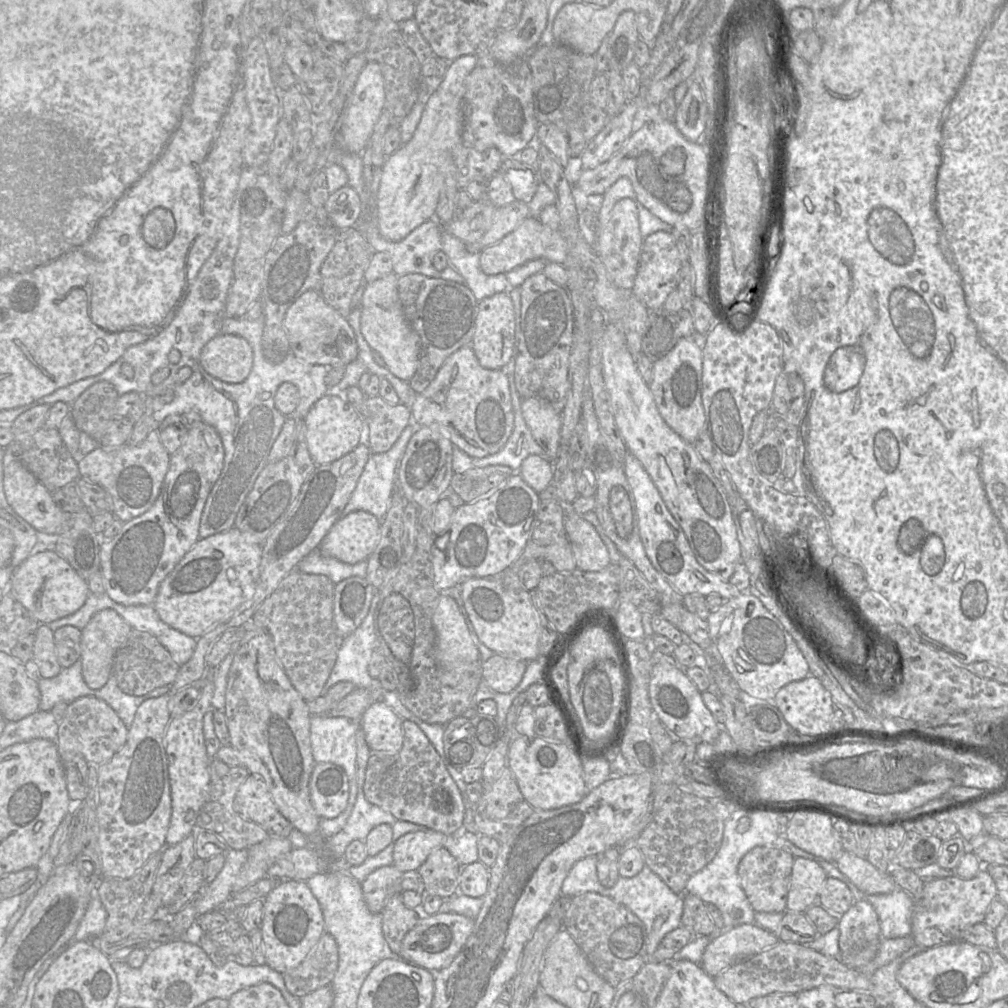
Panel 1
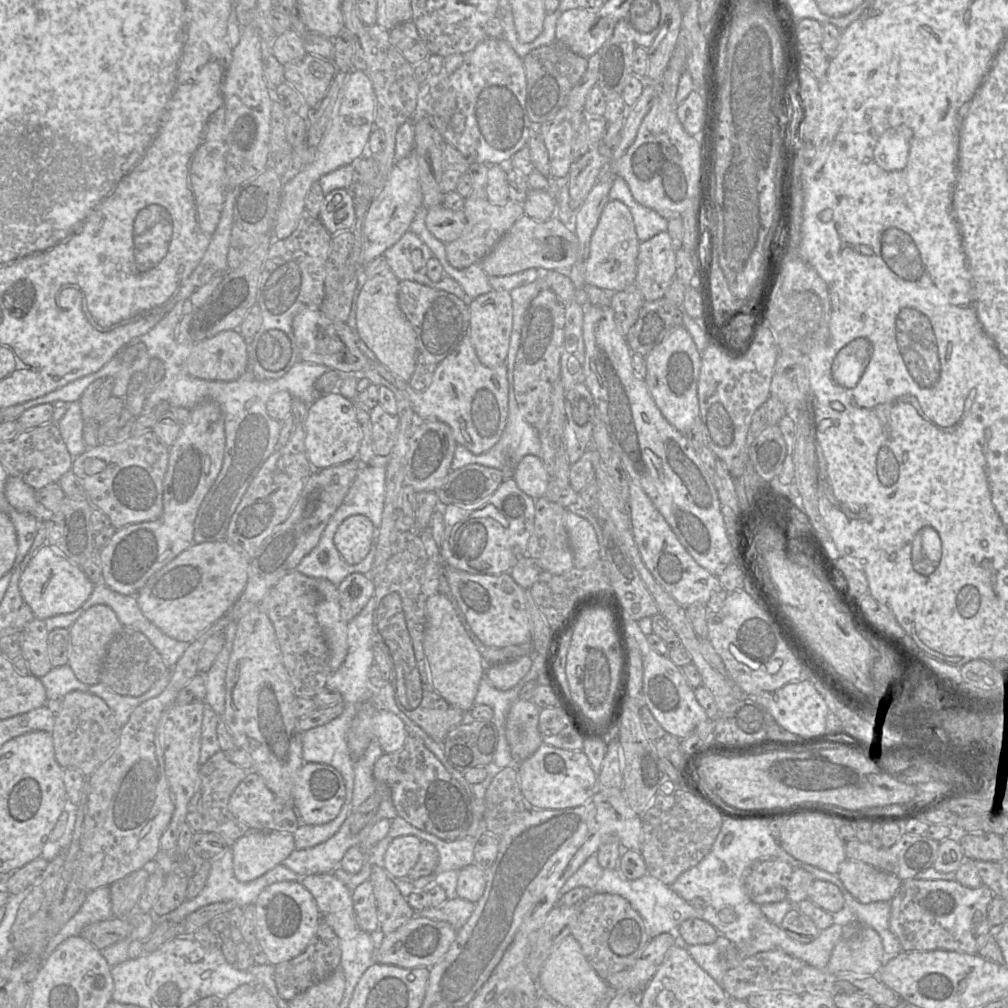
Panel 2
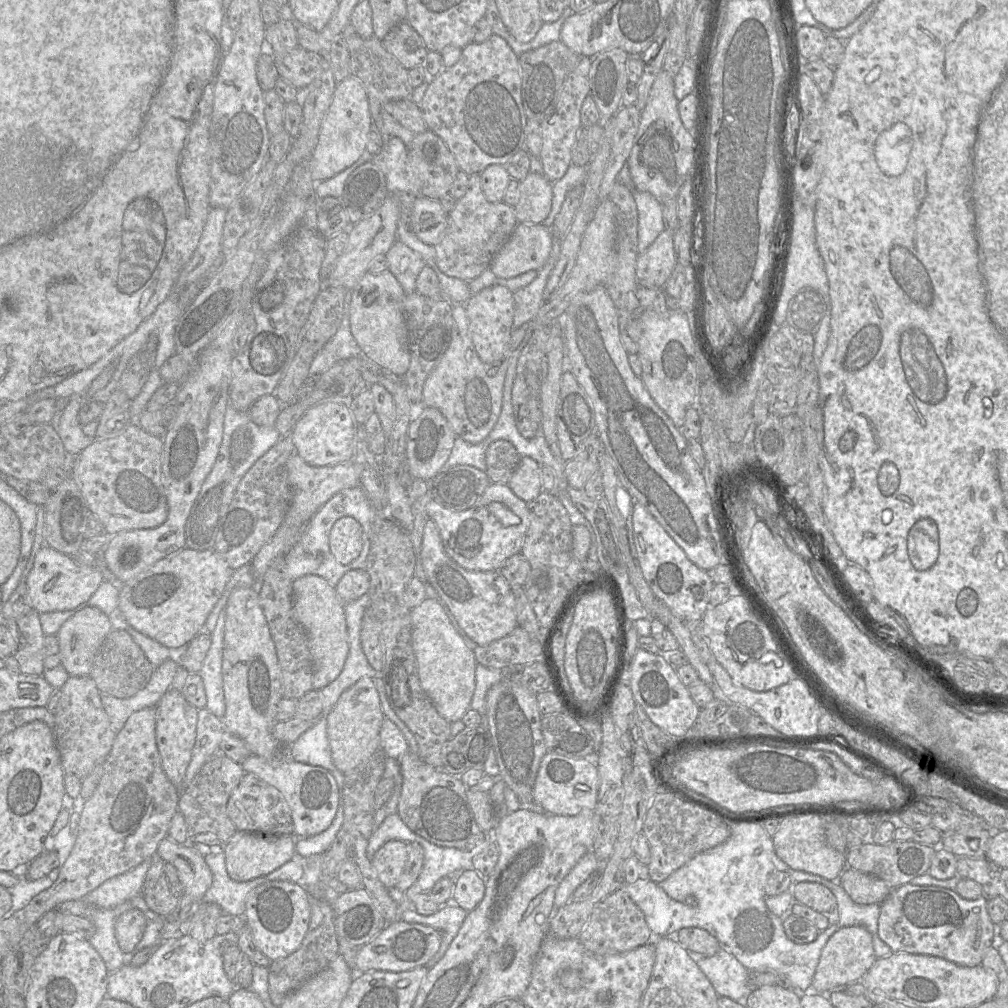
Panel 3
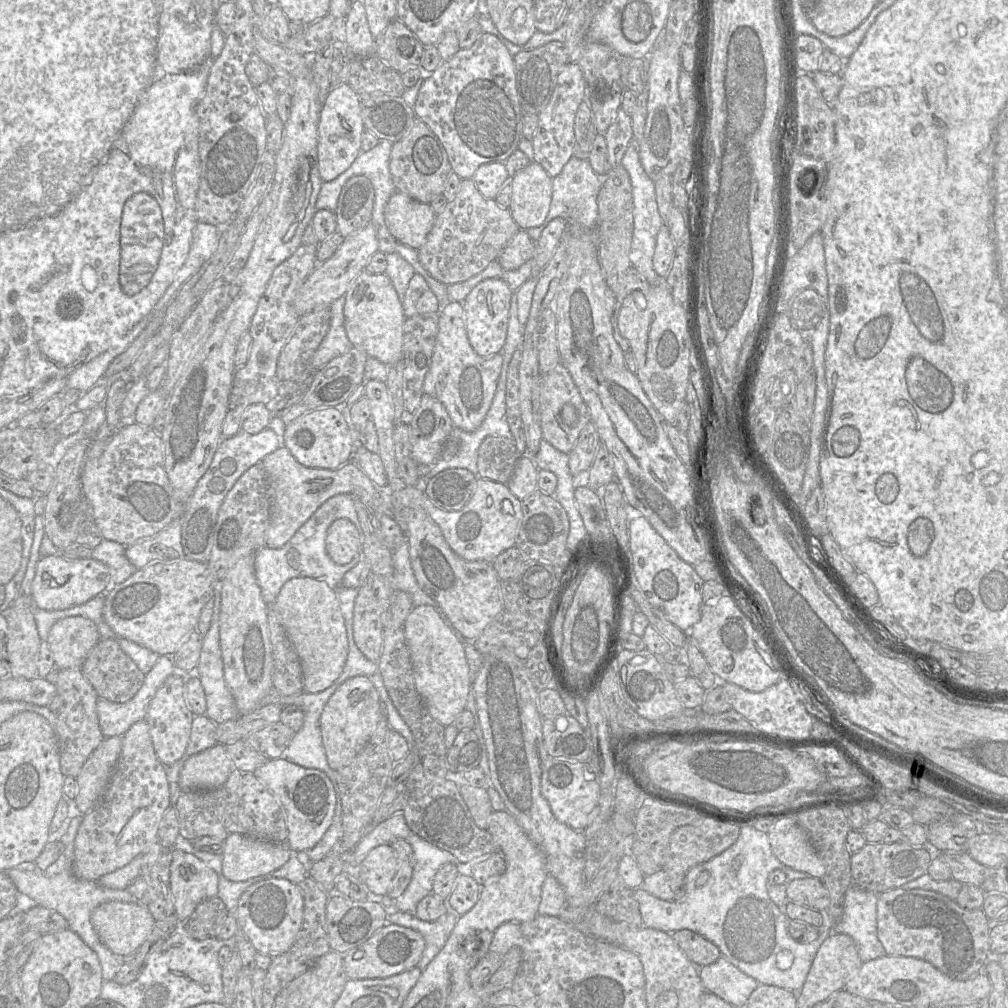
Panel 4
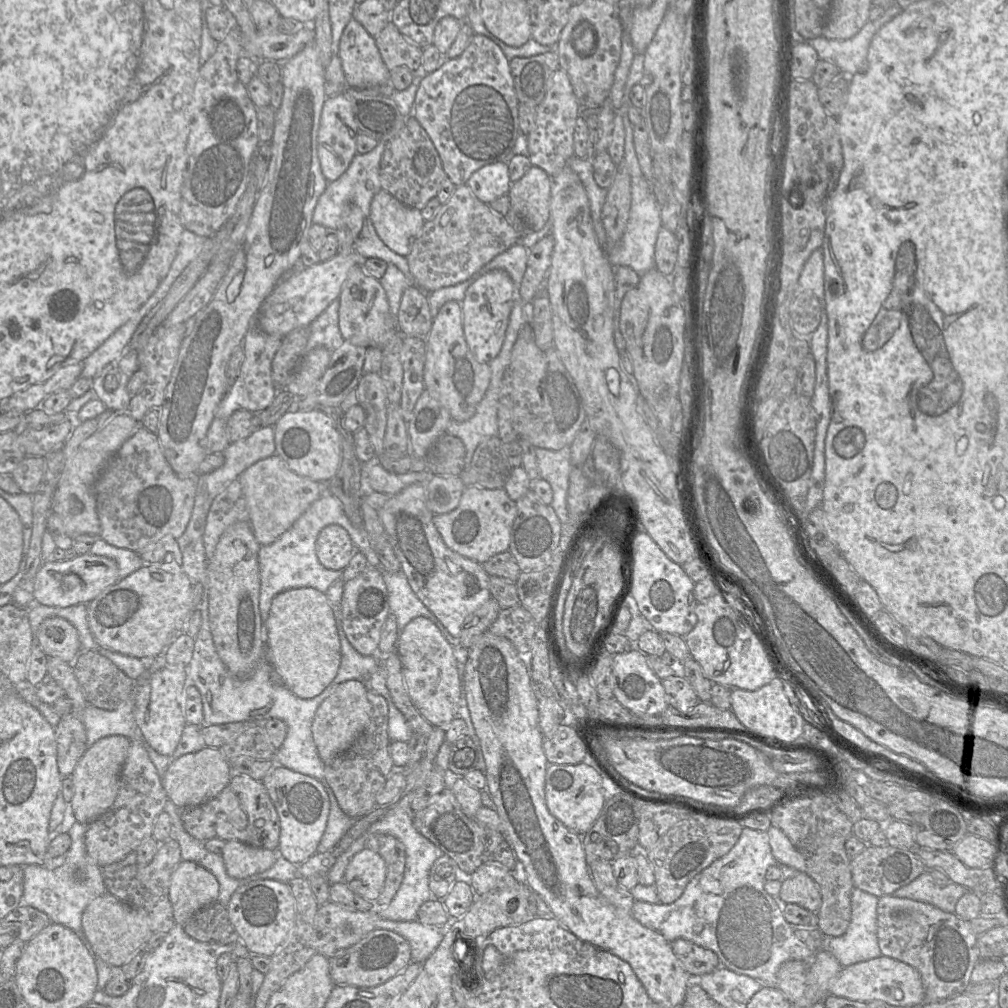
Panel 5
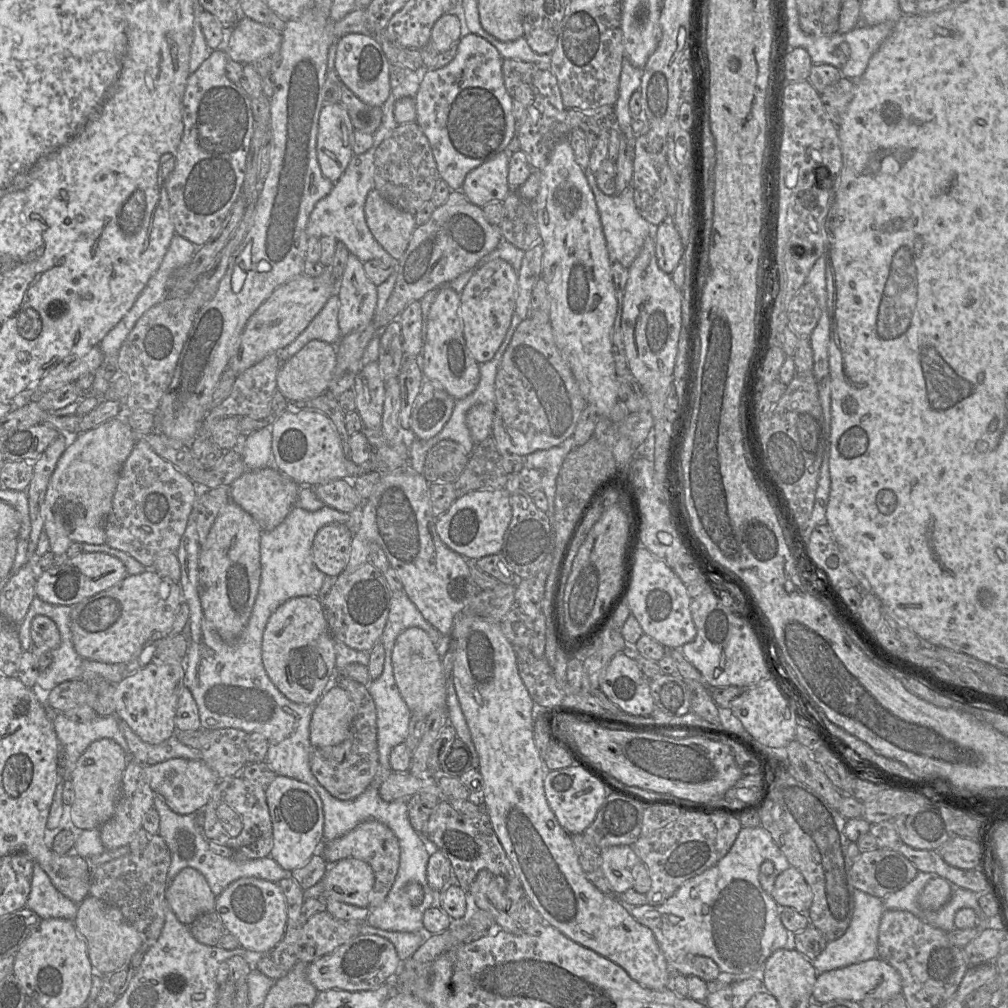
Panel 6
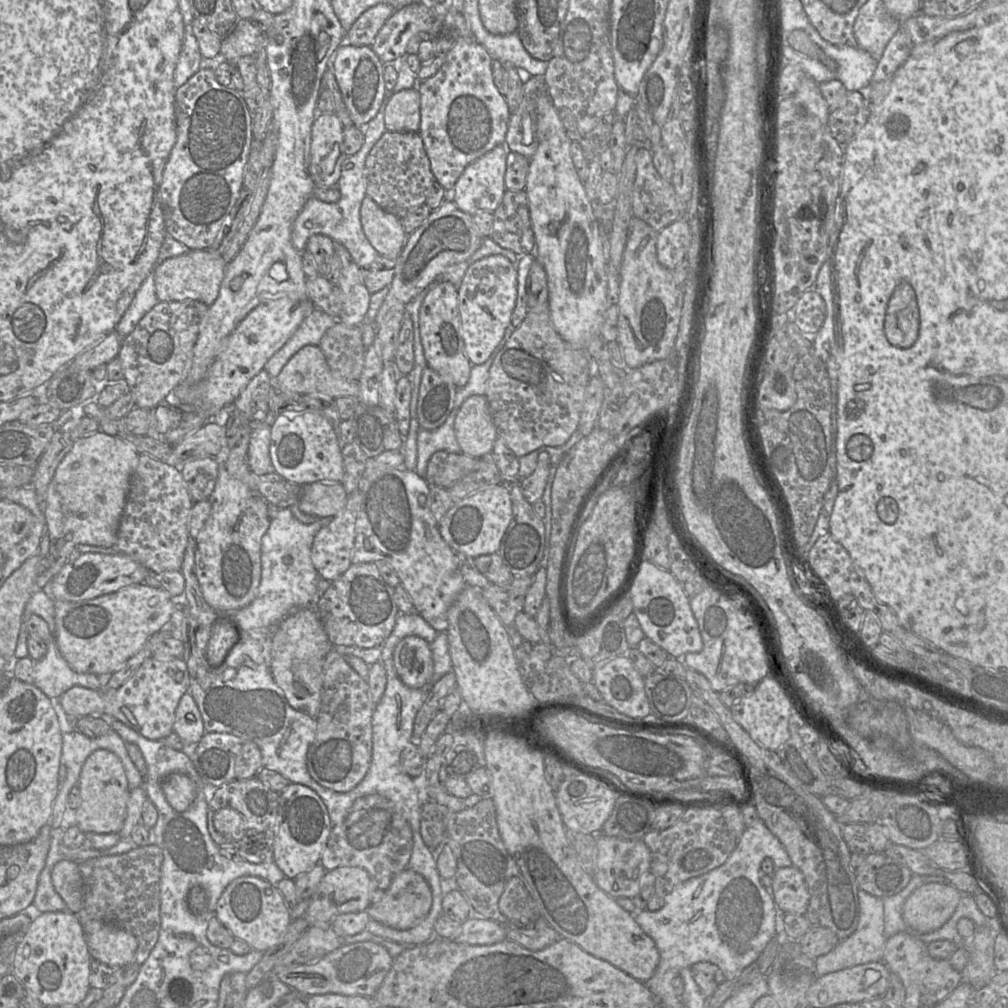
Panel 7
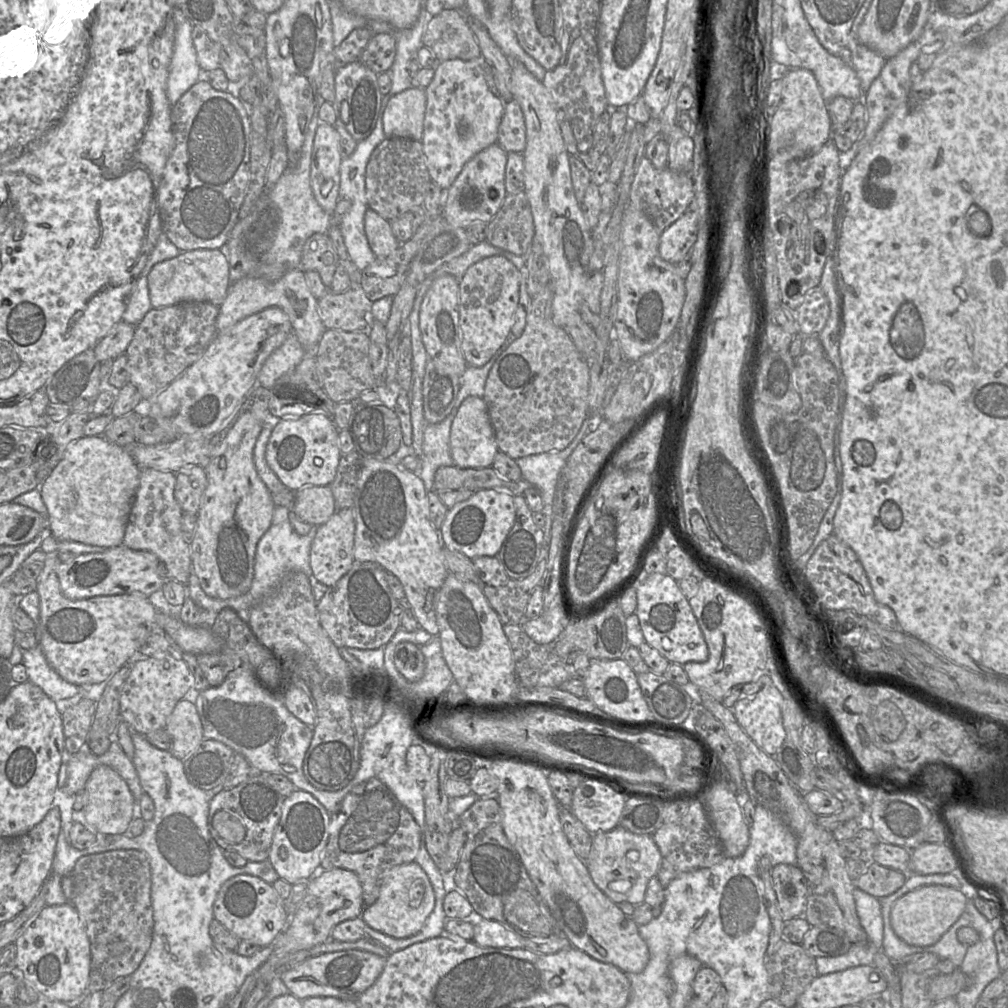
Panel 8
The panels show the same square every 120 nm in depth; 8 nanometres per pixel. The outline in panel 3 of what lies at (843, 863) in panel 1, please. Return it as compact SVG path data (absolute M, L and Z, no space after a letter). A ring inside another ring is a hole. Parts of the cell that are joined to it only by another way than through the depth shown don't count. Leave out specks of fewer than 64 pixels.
M850 867L841 873L838 883L853 902L861 905L881 904L893 890L885 881Z

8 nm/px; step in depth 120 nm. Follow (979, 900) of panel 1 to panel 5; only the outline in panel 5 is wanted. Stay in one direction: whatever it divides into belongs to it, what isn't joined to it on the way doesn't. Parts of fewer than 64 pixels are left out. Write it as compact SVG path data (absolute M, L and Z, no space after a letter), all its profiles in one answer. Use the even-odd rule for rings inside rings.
M886 895L878 900L877 925L882 955L909 964L919 972L925 992L923 1003L952 998L962 994L971 984L972 971L981 958L978 935L970 921L928 903Z

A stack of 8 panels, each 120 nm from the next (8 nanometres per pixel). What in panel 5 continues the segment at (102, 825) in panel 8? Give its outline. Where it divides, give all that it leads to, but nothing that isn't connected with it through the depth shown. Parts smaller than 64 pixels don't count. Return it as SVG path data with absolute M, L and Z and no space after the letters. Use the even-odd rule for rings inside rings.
M111 735L99 739L81 757L70 776L74 785L74 795L70 804L76 821L89 824L112 806L129 746L130 740L125 736Z

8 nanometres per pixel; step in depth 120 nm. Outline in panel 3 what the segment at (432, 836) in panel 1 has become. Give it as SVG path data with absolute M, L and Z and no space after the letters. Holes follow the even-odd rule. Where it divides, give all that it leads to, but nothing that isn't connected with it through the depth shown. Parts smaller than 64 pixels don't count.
M401 840L386 842L371 858L378 879L386 888L396 887L408 859L407 843Z

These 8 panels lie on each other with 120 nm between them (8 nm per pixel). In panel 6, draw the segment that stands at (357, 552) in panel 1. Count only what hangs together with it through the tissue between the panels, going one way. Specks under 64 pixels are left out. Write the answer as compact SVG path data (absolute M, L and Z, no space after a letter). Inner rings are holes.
M330 523L316 533L312 543L313 561L326 576L340 575L350 558L351 530L342 523Z

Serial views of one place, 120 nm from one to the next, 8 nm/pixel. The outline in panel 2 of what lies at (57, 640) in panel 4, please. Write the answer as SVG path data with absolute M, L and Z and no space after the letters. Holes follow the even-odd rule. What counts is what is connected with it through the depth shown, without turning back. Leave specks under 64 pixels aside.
M94 605L85 611L69 628L70 648L68 665L76 678L83 684L92 686L100 682L102 663L113 638L123 630L115 612L107 605Z

